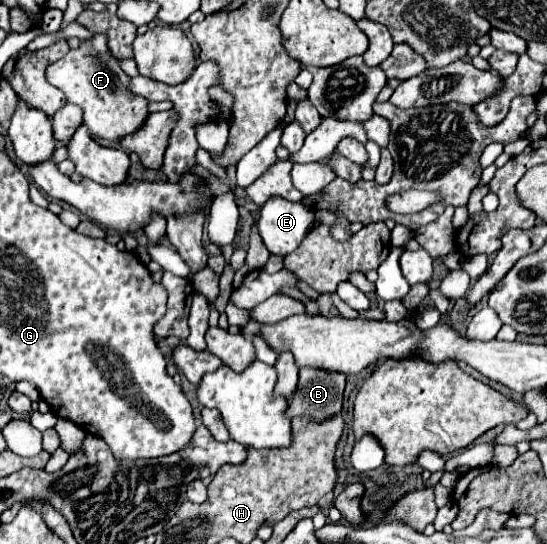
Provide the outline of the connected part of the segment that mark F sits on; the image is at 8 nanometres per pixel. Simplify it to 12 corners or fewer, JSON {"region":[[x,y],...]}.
{"region":[[95,34],[47,68],[97,138],[119,142],[149,116]]}

